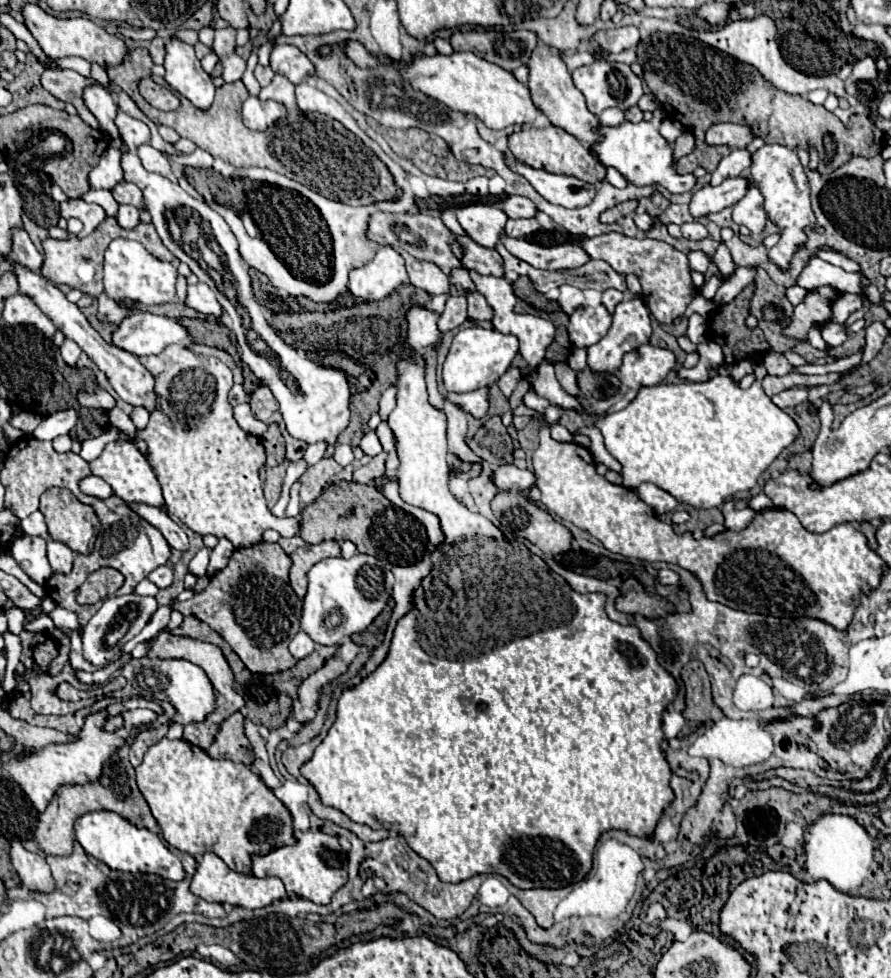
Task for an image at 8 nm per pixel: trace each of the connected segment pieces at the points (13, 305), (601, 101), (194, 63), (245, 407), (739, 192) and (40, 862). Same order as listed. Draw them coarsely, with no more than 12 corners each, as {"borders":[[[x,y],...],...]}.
{"borders":[[[22,293],[6,299],[2,321],[36,327],[48,339],[54,323]],[[596,59],[574,69],[594,115],[634,107],[644,93],[630,65]],[[172,39],[164,79],[194,107],[210,109],[216,87],[194,47]],[[248,403],[234,407],[234,417],[244,431],[262,437],[268,429],[252,415]],[[742,177],[718,187],[704,185],[692,195],[690,215],[732,207],[746,195]],[[12,841],[10,857],[22,885],[54,891],[54,877],[42,855]]]}

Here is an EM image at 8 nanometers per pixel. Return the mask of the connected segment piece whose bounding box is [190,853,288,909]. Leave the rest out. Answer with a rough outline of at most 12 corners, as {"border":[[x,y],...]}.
{"border":[[214,853],[190,891],[210,903],[260,909],[288,899],[280,879],[244,877]]}

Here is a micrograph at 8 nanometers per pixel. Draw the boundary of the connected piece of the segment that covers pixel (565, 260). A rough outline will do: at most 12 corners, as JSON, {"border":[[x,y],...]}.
{"border":[[500,239],[514,257],[538,269],[576,269],[590,261],[578,243],[540,247]]}

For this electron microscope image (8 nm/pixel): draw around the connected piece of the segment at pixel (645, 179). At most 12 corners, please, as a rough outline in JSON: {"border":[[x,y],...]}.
{"border":[[652,121],[600,127],[592,145],[602,165],[636,185],[686,193],[674,147]]}

